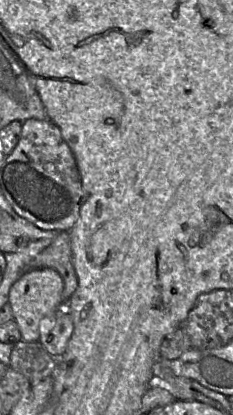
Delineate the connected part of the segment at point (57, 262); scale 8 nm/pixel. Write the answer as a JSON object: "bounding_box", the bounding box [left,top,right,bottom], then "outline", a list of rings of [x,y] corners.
{"bounding_box":[27,232,78,302],"outline":[[[59,232],[51,244],[30,261],[27,270],[40,268],[52,268],[61,275],[64,282],[62,299],[67,302],[78,286],[69,232]]]}

